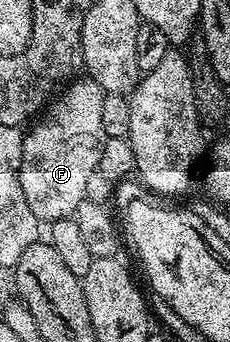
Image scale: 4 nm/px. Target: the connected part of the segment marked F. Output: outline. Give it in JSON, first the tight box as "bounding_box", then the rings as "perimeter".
{"bounding_box":[20,76,106,223],"perimeter":[[[81,76],[73,80],[24,133],[20,186],[37,221],[51,223],[63,217],[71,217],[78,203],[89,196],[88,184],[92,181],[92,173],[94,177],[99,170],[102,147],[106,140],[102,131],[104,95],[104,88],[94,78]]]}

